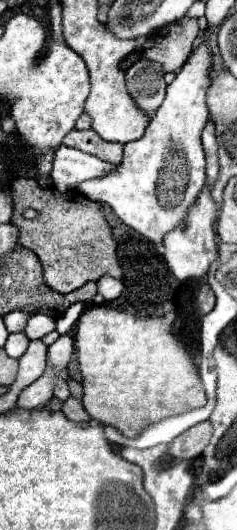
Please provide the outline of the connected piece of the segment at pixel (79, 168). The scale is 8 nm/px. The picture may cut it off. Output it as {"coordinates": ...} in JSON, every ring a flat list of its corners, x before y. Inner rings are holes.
{"coordinates":[[59,146,53,158,51,180,59,192,67,192,77,188,83,180,103,178,115,170,113,164,99,160,97,156,85,154,75,148]]}

